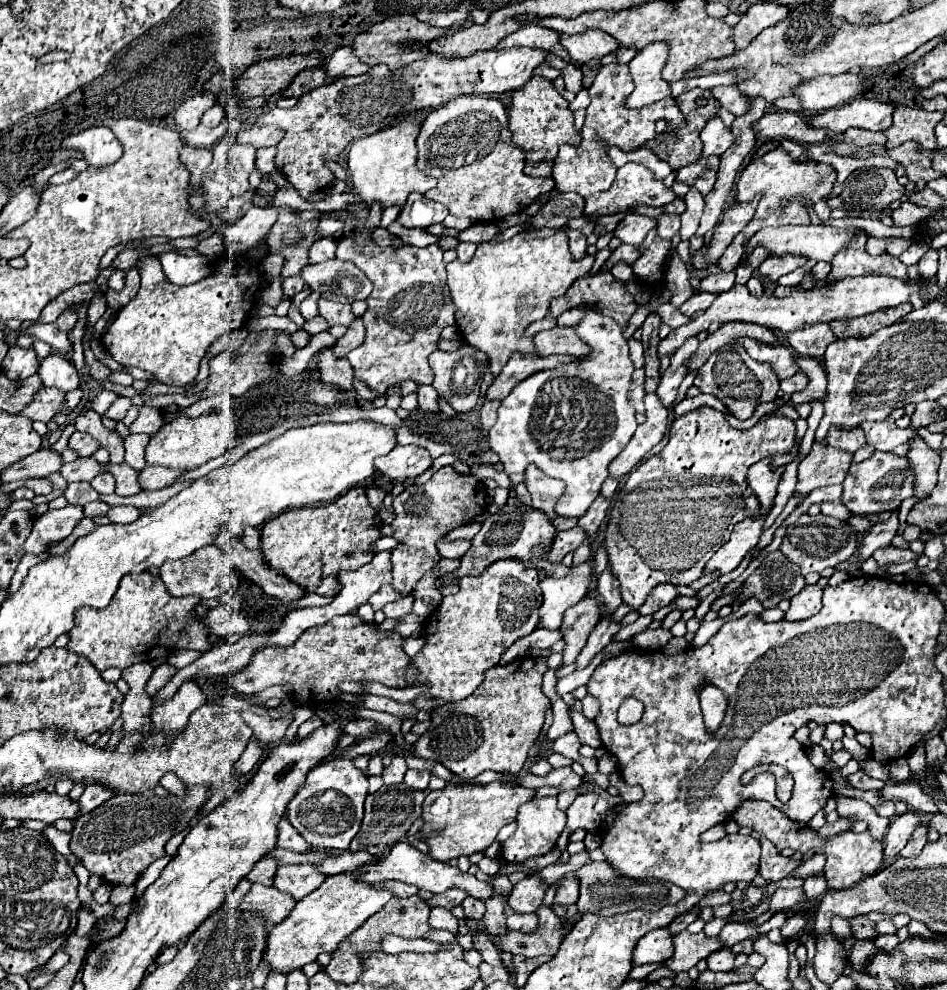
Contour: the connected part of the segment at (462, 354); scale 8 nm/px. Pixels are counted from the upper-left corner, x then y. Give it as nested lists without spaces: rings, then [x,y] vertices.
[[[469,344],[461,346],[455,352],[435,350],[429,358],[431,370],[435,374],[435,380],[431,386],[439,392],[441,398],[445,398],[449,402],[449,406],[455,412],[469,412],[471,408],[475,408],[475,404],[479,400],[479,384],[481,384],[481,378],[485,372],[485,362],[487,362],[487,356]]]

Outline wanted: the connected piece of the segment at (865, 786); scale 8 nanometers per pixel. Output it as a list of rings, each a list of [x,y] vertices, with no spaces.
[[[857,770],[855,774],[851,774],[851,776],[849,776],[849,782],[851,782],[851,786],[857,788],[857,790],[879,790],[879,788],[885,786],[881,780],[875,780],[875,778],[867,776],[863,770]]]

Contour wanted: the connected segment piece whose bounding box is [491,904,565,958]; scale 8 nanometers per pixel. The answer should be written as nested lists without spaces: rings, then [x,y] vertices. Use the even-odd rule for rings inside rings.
[[[539,906],[535,912],[539,918],[539,930],[535,934],[523,934],[520,931],[508,930],[504,936],[493,937],[491,942],[499,946],[505,952],[521,954],[525,958],[539,956],[539,954],[555,954],[559,950],[559,944],[565,936],[565,930],[561,926],[561,920],[555,916],[555,912],[549,906]]]

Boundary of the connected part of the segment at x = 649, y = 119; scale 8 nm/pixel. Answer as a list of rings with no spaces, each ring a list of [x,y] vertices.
[[[609,64],[603,66],[593,82],[593,86],[589,88],[591,94],[591,104],[587,108],[587,118],[585,118],[585,126],[583,126],[583,140],[579,146],[561,146],[559,154],[555,158],[555,166],[553,166],[553,180],[555,186],[561,192],[577,192],[583,198],[595,194],[595,192],[603,192],[609,190],[613,178],[615,178],[615,164],[611,162],[611,158],[607,156],[607,145],[617,146],[623,152],[635,151],[647,140],[655,138],[655,128],[657,120],[667,120],[667,128],[665,132],[683,126],[683,114],[677,108],[673,98],[667,100],[659,100],[651,106],[639,108],[639,110],[629,110],[625,108],[625,98],[627,94],[633,90],[633,80],[629,76],[627,64]]]

